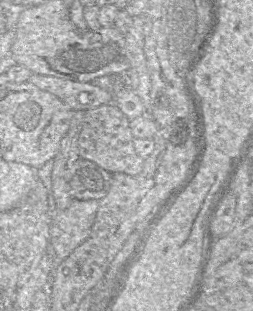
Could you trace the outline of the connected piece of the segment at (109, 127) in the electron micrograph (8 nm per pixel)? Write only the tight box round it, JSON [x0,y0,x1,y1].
[78,104,145,176]

